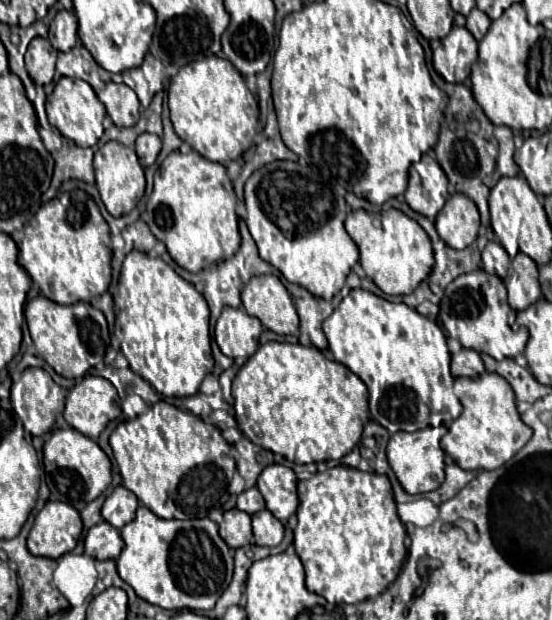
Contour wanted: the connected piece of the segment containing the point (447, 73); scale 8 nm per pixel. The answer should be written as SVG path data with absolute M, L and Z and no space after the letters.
M452 27L452 31L433 50L432 63L438 74L449 83L462 83L478 59L478 43L466 27Z

